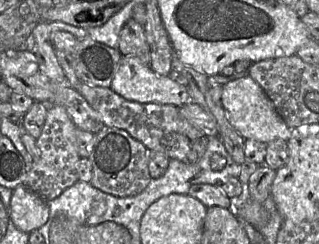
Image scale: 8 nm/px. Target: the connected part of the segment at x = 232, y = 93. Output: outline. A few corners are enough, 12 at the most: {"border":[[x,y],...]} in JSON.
{"border":[[248,74],[222,86],[221,104],[244,139],[288,141],[291,129]]}

